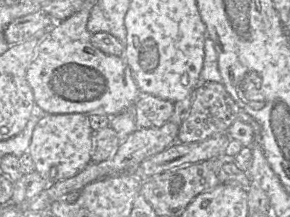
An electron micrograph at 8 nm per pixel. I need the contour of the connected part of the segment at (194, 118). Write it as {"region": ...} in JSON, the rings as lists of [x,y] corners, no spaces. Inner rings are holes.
{"region":[[[200,82],[193,93],[190,112],[180,125],[177,142],[202,142],[228,133],[239,114],[240,108],[222,82]]]}

